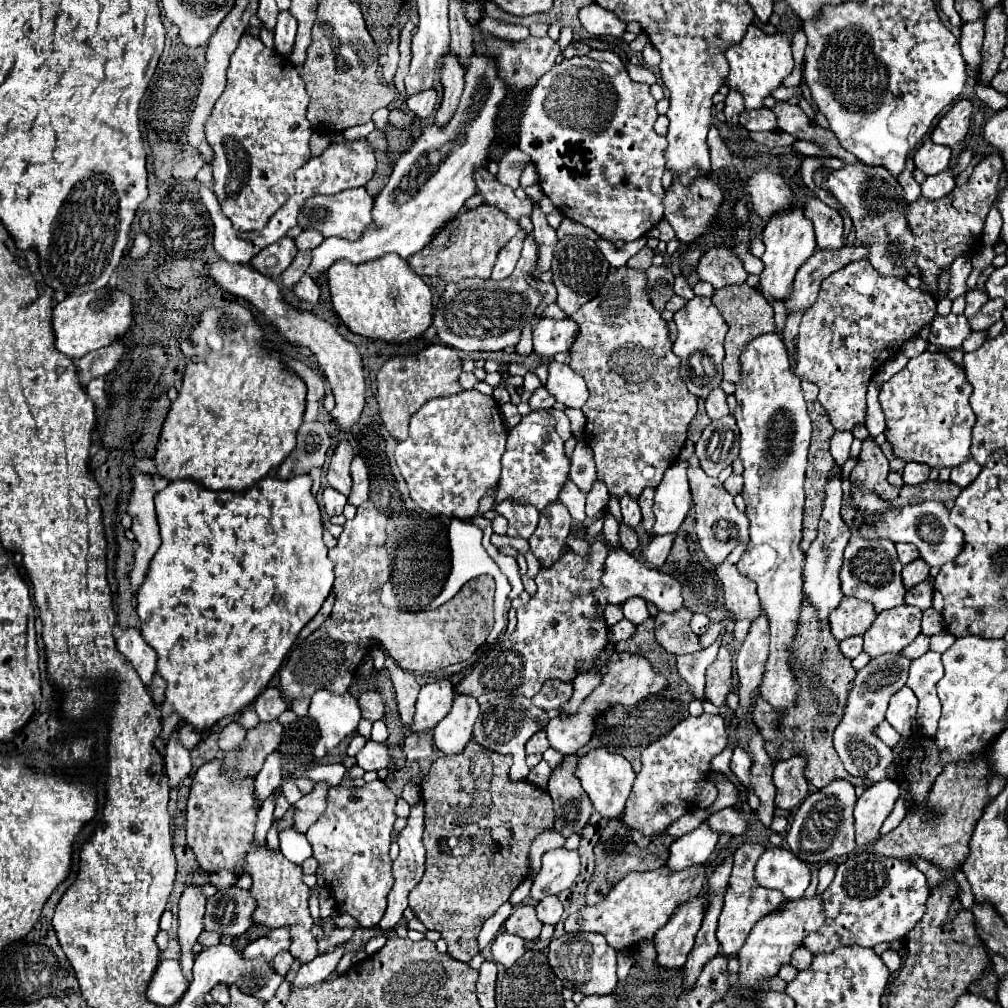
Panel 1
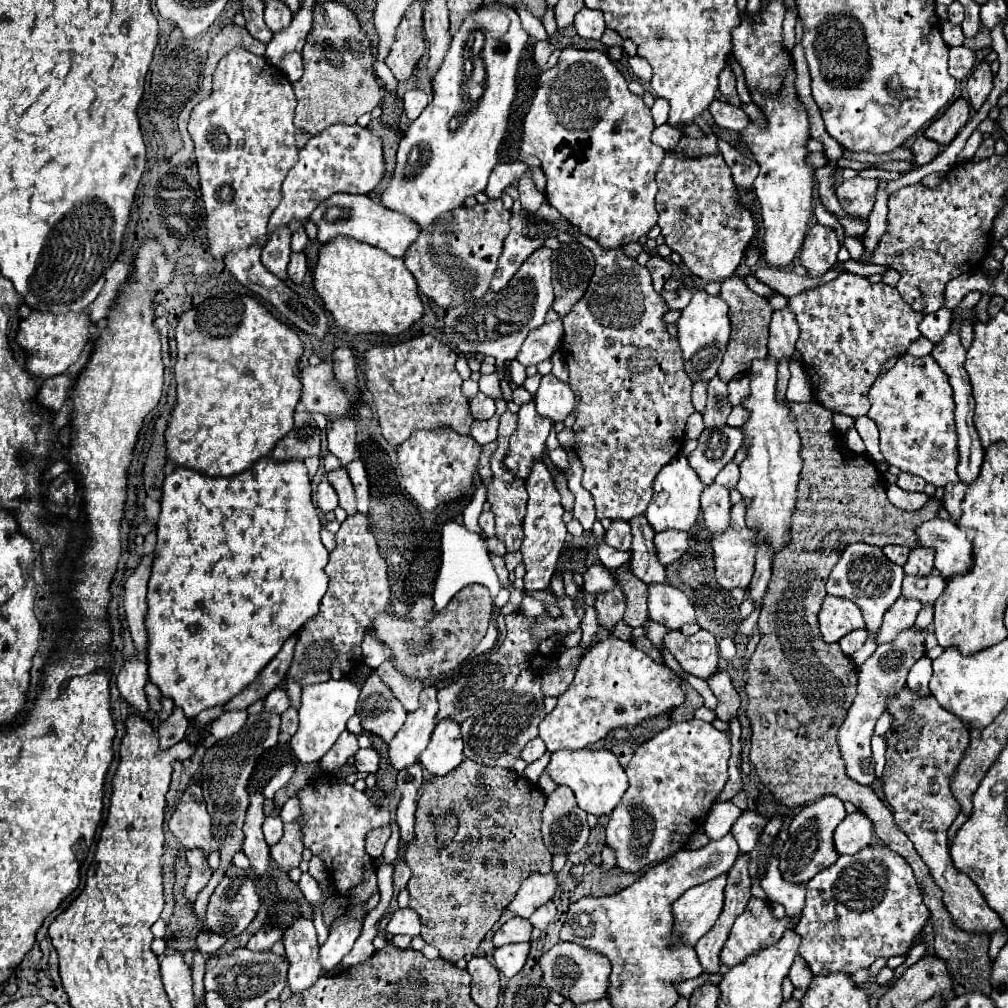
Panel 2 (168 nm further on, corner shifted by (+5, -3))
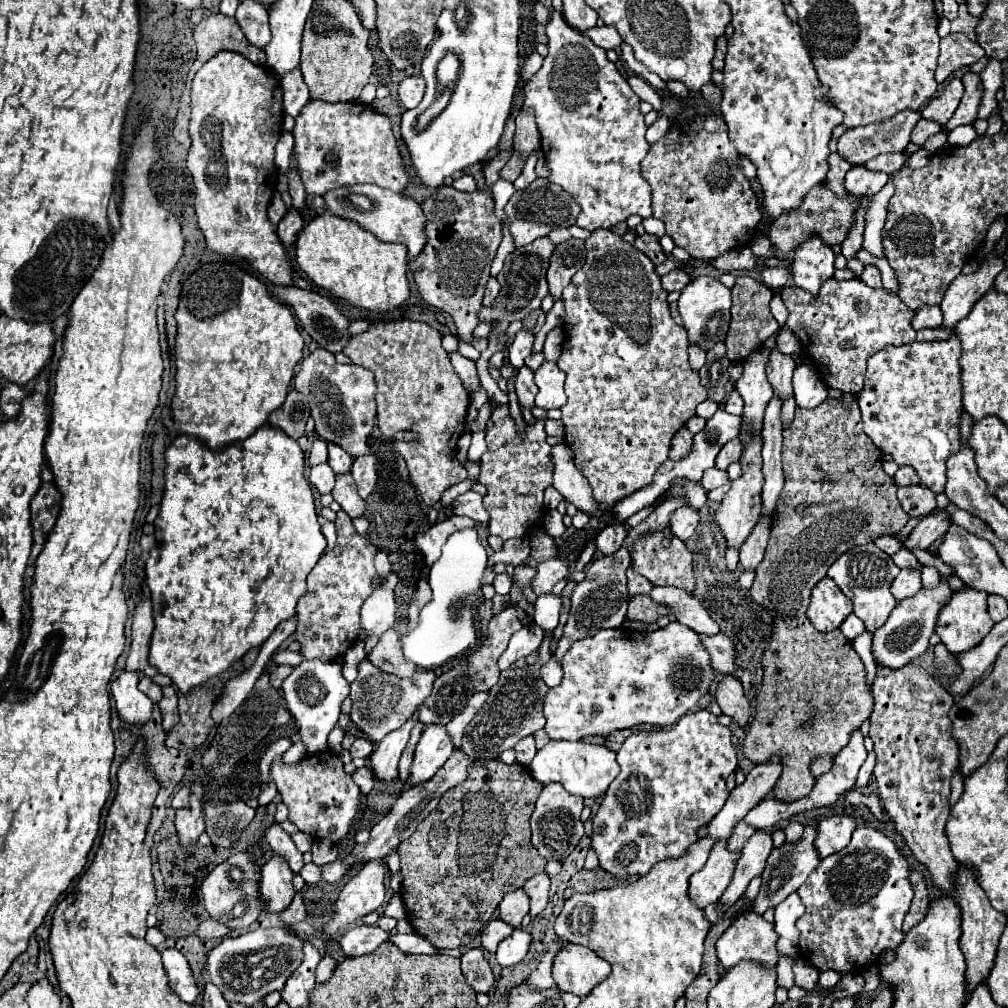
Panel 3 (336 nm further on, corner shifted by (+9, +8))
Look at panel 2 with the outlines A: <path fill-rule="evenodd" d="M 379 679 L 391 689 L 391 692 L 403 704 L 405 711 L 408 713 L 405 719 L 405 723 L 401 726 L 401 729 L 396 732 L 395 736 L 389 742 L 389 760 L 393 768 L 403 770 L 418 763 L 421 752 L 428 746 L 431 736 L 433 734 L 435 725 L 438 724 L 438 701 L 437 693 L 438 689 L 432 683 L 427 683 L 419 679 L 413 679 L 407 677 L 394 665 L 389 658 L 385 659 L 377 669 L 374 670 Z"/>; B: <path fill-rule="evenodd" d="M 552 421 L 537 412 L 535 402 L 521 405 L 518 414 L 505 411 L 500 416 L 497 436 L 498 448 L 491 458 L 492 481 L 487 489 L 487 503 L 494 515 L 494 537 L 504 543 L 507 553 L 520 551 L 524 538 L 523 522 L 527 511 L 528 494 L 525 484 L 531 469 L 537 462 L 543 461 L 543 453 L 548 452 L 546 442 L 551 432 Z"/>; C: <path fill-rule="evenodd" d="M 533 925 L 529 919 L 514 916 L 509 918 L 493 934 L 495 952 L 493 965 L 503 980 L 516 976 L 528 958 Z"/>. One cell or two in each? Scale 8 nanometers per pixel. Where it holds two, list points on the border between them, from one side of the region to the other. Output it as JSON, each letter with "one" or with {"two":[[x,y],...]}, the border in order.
{"A":{"two":[[425,683],[417,698],[418,705],[412,711],[407,712]]},"B":{"two":[[518,414],[516,428],[509,436],[508,448],[501,462],[514,477],[523,482]]},"C":{"two":[[529,943],[513,942],[496,947]]}}

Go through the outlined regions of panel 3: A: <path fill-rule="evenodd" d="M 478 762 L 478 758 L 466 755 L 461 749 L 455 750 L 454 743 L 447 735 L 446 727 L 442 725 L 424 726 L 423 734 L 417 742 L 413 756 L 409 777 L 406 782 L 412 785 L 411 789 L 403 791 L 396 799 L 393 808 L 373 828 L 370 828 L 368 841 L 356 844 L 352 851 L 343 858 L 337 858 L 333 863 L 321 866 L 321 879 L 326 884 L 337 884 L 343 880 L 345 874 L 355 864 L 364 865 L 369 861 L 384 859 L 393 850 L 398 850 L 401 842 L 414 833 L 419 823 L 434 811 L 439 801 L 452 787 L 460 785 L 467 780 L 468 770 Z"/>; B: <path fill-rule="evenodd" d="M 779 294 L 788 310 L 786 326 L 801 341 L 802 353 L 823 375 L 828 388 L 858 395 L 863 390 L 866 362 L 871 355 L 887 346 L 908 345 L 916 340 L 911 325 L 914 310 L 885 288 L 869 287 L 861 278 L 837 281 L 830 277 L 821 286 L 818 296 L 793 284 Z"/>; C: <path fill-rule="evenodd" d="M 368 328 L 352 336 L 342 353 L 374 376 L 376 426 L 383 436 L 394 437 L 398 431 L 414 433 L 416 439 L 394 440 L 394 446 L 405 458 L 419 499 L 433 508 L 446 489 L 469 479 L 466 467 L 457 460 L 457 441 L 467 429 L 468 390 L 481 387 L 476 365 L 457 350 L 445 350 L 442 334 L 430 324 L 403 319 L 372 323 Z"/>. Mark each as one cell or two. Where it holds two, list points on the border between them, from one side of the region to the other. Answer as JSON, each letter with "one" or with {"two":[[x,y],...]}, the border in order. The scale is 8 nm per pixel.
{"A":{"two":[[456,750],[430,778],[412,786]]},"B":"one","C":{"two":[[448,352],[448,359],[462,385],[467,390]]}}

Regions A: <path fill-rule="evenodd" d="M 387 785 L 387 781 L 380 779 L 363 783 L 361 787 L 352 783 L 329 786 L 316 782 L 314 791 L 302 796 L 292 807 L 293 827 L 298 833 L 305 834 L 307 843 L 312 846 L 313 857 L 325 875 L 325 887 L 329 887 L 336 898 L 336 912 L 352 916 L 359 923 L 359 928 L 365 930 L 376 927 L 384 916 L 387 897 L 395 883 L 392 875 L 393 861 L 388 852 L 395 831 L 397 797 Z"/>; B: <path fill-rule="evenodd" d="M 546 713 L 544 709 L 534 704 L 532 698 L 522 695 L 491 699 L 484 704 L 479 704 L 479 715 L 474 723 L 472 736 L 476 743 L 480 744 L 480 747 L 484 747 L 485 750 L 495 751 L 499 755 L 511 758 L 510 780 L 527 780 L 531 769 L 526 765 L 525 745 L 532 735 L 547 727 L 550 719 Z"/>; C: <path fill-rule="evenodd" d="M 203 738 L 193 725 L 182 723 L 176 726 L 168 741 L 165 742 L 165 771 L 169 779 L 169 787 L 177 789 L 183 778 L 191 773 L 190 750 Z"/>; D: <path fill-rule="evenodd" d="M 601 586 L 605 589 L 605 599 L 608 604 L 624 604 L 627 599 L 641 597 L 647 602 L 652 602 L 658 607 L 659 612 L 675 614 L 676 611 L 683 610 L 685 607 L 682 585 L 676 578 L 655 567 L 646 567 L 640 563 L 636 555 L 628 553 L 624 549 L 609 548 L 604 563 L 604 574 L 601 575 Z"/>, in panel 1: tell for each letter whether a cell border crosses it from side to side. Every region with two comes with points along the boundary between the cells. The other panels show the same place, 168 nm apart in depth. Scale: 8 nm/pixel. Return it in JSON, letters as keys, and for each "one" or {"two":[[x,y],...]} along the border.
{"A":{"two":[[329,786],[325,796],[326,805],[324,810],[307,829],[305,834]]},"B":"one","C":{"two":[[180,726],[178,728],[178,739],[189,750]]},"D":"one"}

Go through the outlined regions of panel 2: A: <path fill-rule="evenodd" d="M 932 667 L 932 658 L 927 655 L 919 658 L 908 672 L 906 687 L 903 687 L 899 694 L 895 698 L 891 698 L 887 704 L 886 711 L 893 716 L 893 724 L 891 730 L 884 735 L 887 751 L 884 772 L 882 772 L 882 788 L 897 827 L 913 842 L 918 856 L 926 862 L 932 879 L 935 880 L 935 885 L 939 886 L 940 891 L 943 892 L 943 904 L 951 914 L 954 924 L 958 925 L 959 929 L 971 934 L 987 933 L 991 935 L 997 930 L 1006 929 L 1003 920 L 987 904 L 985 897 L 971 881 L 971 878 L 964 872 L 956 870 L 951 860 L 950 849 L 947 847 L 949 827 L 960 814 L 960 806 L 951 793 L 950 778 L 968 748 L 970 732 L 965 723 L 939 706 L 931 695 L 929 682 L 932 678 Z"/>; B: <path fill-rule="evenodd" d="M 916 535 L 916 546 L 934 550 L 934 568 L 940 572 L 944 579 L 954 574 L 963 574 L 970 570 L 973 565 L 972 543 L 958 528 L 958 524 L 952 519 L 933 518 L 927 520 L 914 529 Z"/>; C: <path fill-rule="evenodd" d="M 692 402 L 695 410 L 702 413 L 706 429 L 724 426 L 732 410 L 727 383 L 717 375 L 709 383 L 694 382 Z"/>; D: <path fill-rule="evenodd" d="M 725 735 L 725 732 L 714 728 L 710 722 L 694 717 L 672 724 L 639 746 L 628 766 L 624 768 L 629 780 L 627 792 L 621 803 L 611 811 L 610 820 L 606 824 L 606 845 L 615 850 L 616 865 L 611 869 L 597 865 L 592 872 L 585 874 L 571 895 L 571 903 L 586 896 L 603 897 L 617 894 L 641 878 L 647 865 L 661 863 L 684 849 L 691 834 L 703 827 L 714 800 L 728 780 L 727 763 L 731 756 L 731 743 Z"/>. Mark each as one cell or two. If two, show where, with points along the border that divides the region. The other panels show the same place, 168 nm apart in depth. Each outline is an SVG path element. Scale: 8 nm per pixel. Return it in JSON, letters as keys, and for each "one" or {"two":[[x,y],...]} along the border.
{"A":{"two":[[906,687],[919,698],[930,695]]},"B":"one","C":{"two":[[708,383],[705,398],[703,413]]},"D":{"two":[[616,865],[627,872],[643,870]]}}

